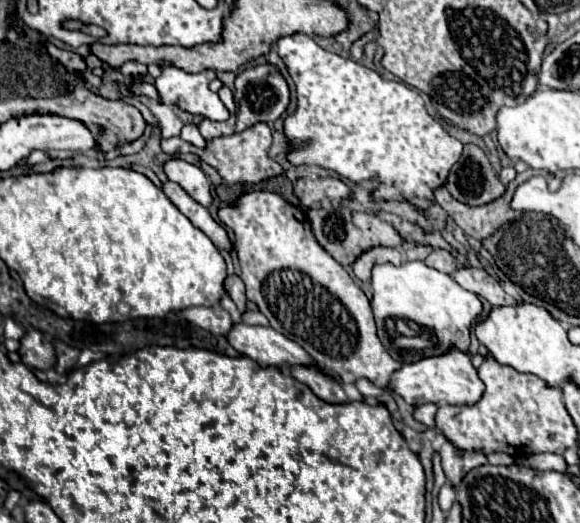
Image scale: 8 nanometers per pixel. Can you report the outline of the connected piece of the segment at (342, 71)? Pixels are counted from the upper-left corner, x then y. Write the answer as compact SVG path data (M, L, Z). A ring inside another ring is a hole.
M286 36L278 40L276 46L294 80L298 100L296 112L284 120L284 134L290 140L286 152L288 162L294 166L318 164L354 184L378 180L378 188L372 190L374 202L408 202L420 212L426 212L434 204L434 190L446 184L450 168L460 160L462 142L450 136L448 130L428 114L420 94L402 82L384 80L378 72L320 48L310 36Z

